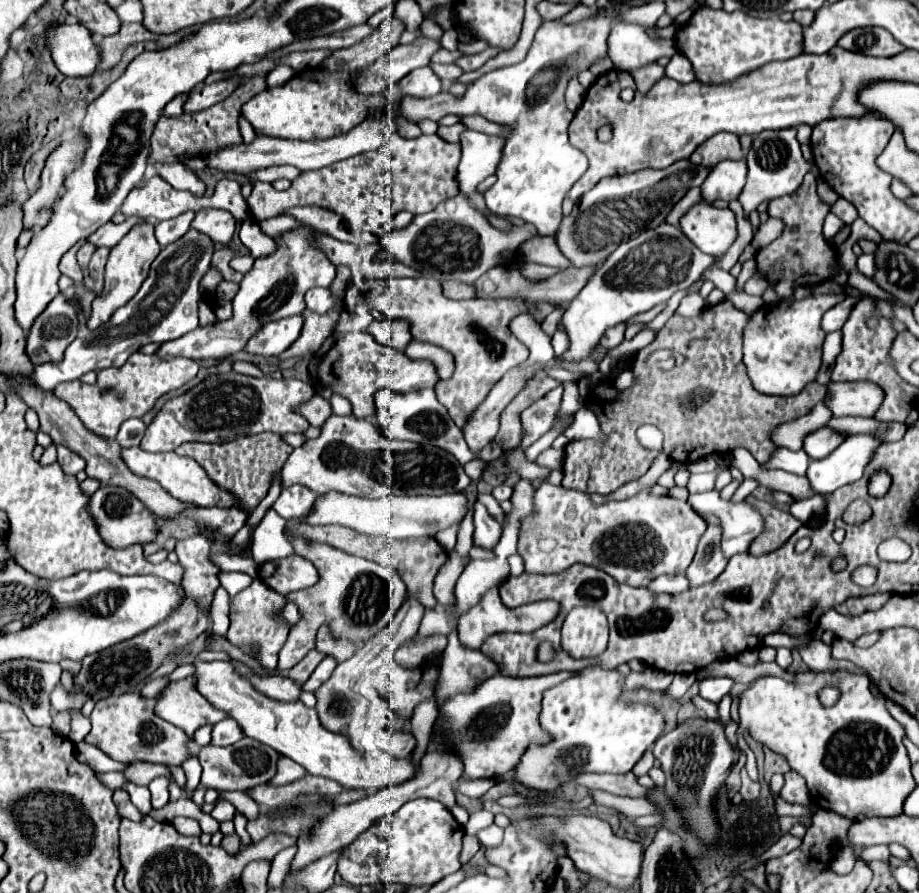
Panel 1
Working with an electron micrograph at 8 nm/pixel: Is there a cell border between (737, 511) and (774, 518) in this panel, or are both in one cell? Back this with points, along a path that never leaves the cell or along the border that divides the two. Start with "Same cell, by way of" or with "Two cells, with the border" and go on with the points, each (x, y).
Two cells, with the border (747, 499), (759, 510), (759, 513), (765, 519), (765, 529), (756, 540), (753, 540), (753, 543), (749, 546), (749, 551)

